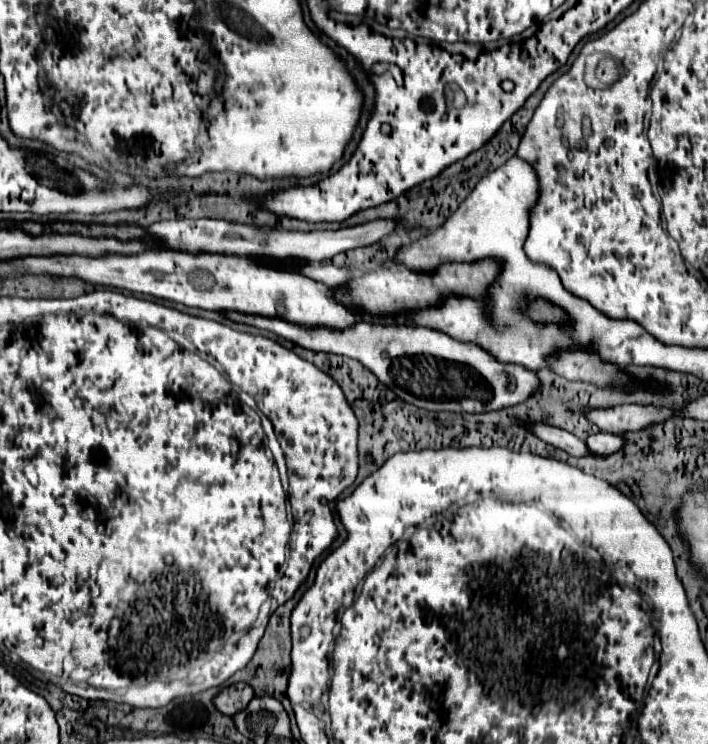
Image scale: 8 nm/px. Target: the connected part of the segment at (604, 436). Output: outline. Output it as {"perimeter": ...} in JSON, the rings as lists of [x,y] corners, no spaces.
{"perimeter":[[[595,433],[595,435],[589,435],[585,439],[585,445],[587,445],[589,453],[595,453],[595,455],[611,455],[617,449],[621,449],[623,439],[619,435],[613,435],[613,433]]]}

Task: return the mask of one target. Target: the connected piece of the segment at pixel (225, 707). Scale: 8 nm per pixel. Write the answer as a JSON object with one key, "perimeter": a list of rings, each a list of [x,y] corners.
{"perimeter":[[[235,683],[225,687],[217,697],[215,697],[215,705],[217,709],[221,709],[221,713],[225,715],[235,715],[241,709],[245,709],[245,705],[249,705],[249,701],[255,697],[255,691],[251,685],[247,683]]]}

